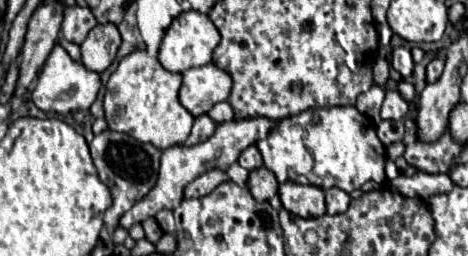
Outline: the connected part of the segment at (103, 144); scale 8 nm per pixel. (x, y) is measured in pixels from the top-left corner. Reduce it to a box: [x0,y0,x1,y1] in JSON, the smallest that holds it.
[89,130,161,236]

